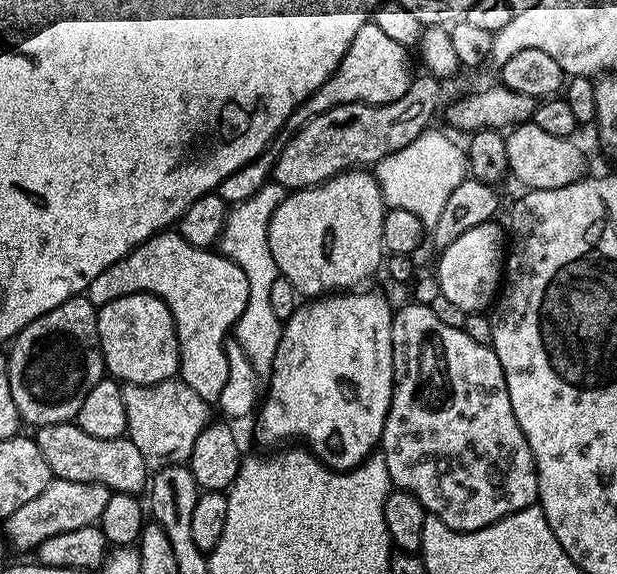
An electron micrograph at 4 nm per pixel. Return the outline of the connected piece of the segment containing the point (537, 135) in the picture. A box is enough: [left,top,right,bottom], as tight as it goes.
[506,122,588,190]

